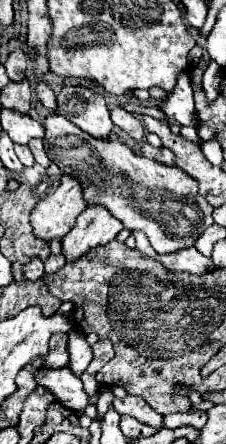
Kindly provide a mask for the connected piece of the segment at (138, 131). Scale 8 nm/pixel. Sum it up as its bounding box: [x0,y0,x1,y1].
[111,108,145,142]

